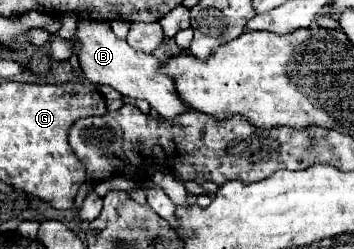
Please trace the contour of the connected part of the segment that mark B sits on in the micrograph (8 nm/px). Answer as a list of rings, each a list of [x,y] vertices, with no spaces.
[[[80,20],[76,28],[76,40],[70,40],[72,54],[78,56],[80,68],[84,76],[92,84],[106,84],[118,90],[126,98],[142,98],[146,100],[162,118],[174,118],[188,110],[188,106],[178,98],[174,90],[174,80],[160,72],[162,62],[146,52],[134,50],[126,40],[120,40],[108,22]]]

